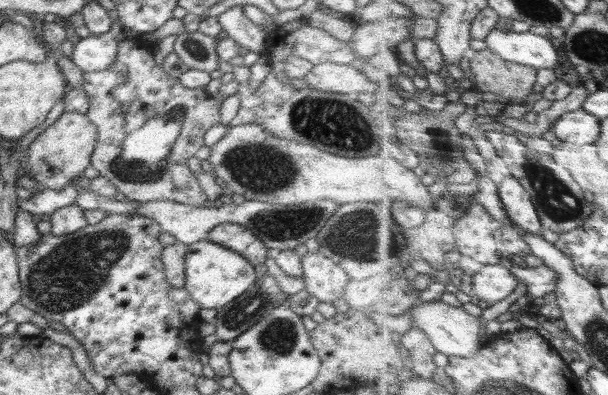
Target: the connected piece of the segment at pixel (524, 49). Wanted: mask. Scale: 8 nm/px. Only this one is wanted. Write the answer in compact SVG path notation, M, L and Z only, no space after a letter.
M517 28L507 32L495 29L486 39L488 47L509 61L541 68L554 69L559 65L559 51L547 36L531 31L520 33Z

